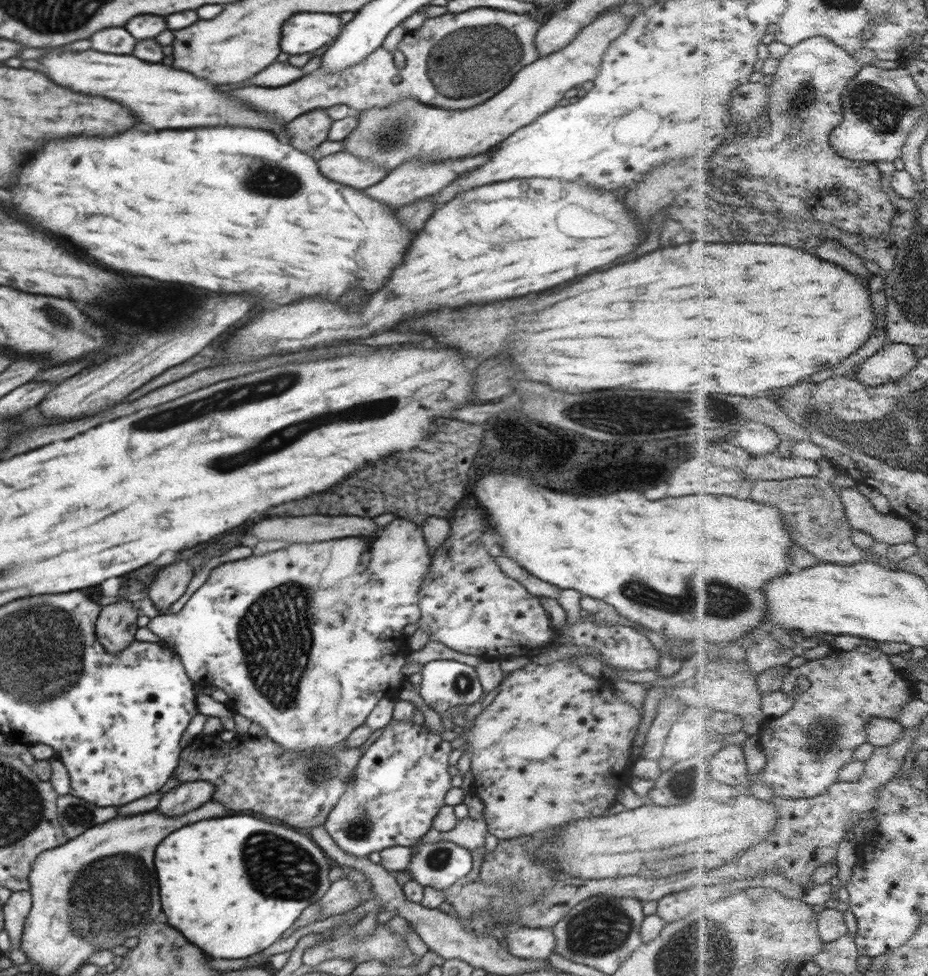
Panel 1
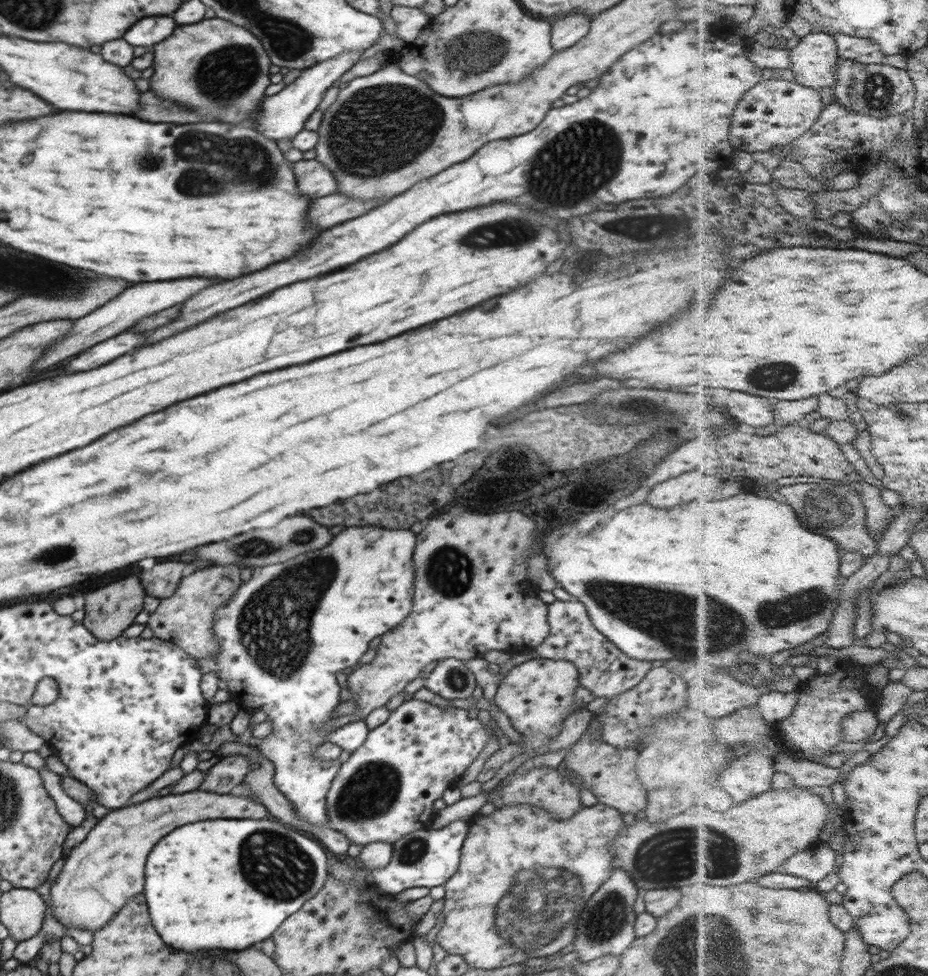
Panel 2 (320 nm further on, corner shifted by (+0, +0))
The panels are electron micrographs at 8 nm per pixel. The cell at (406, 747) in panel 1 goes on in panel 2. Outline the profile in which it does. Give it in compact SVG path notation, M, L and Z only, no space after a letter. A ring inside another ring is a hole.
M404 701L384 724L369 730L367 739L346 762L340 765L327 794L329 826L343 832L351 844L394 844L401 836L430 829L435 811L433 806L448 788L458 789L457 783L478 754L488 744L490 735L479 718L469 718L466 710L442 708L426 701Z

